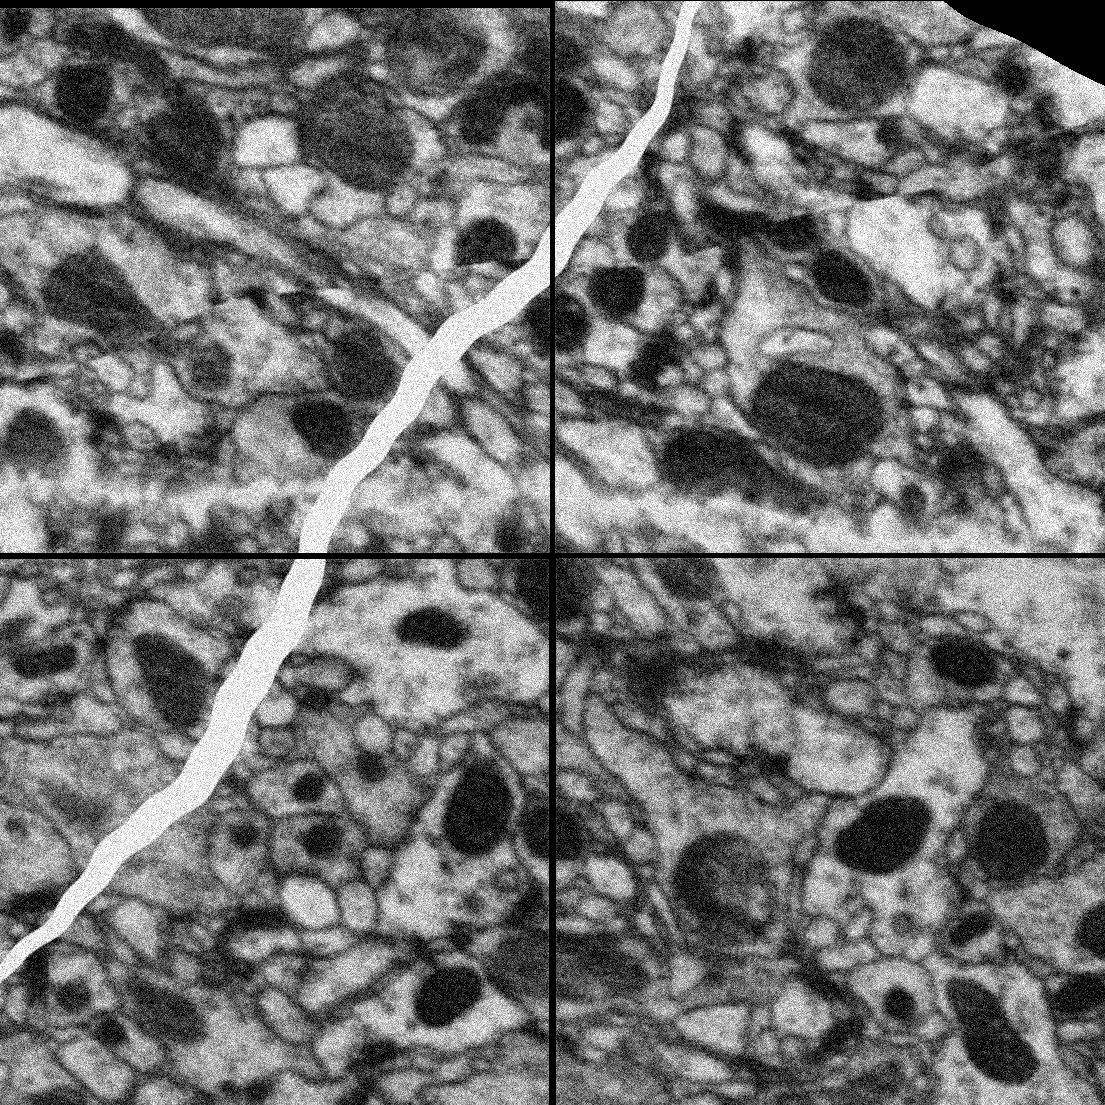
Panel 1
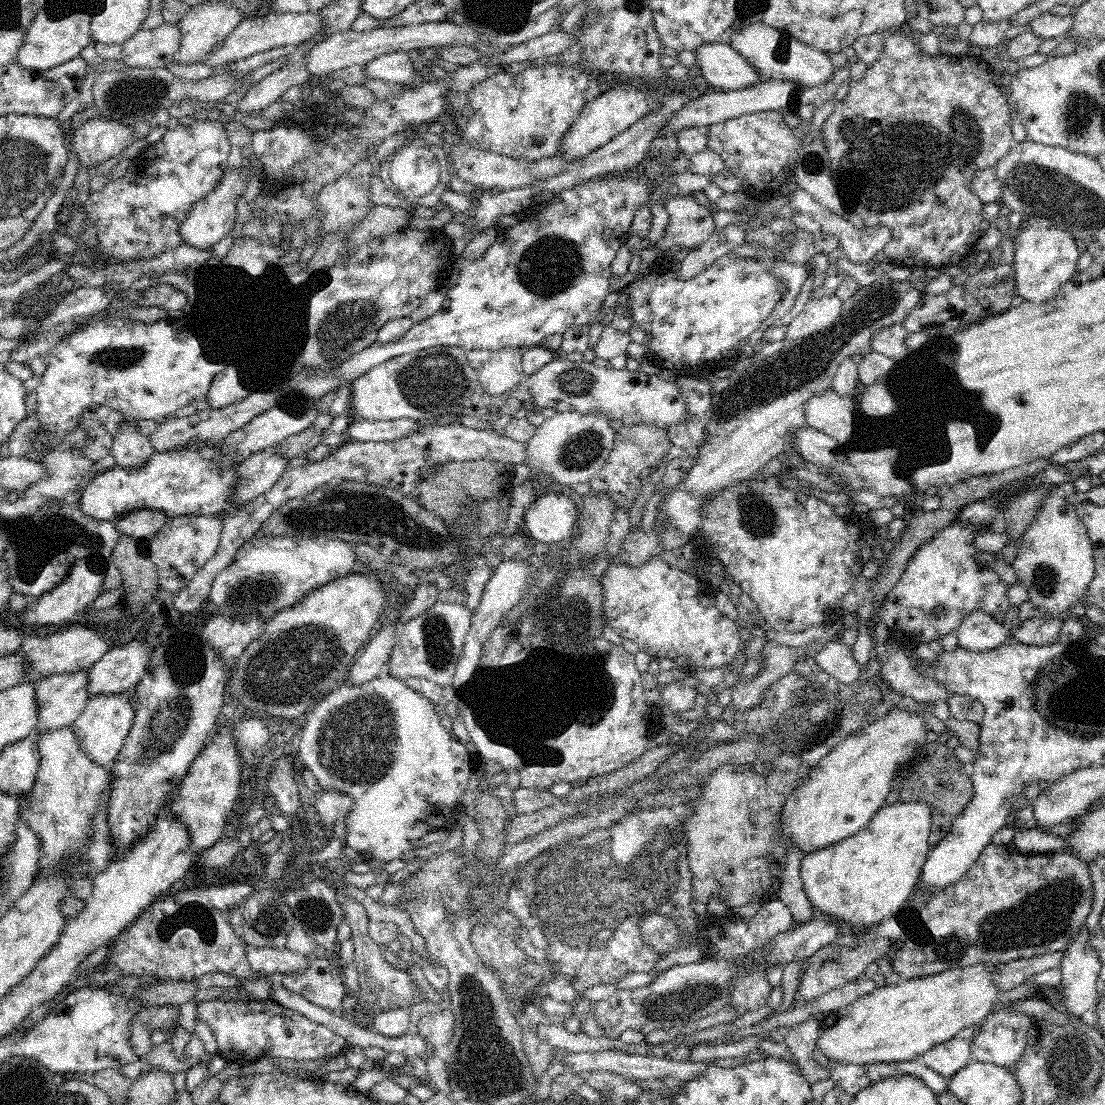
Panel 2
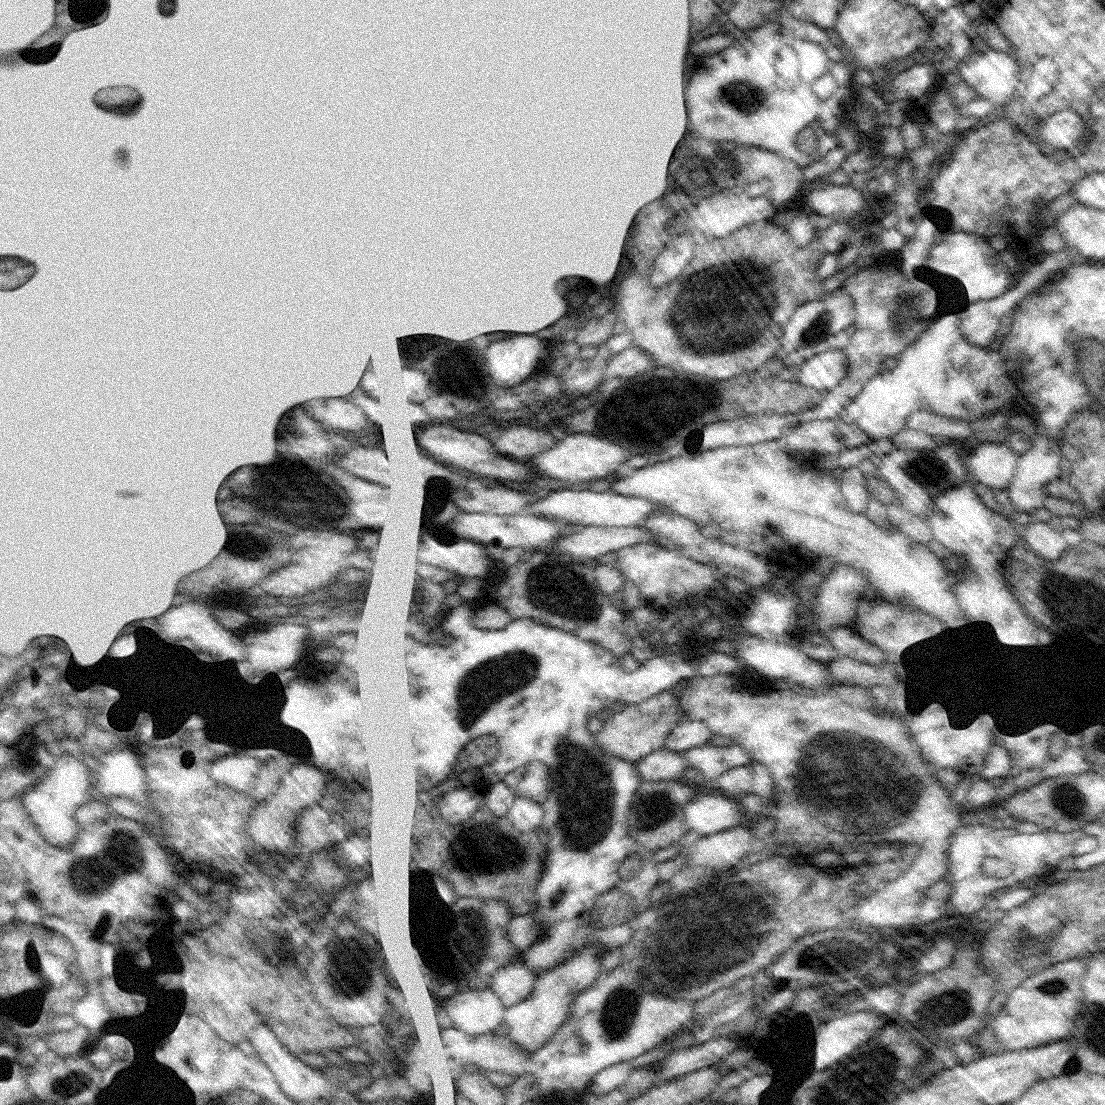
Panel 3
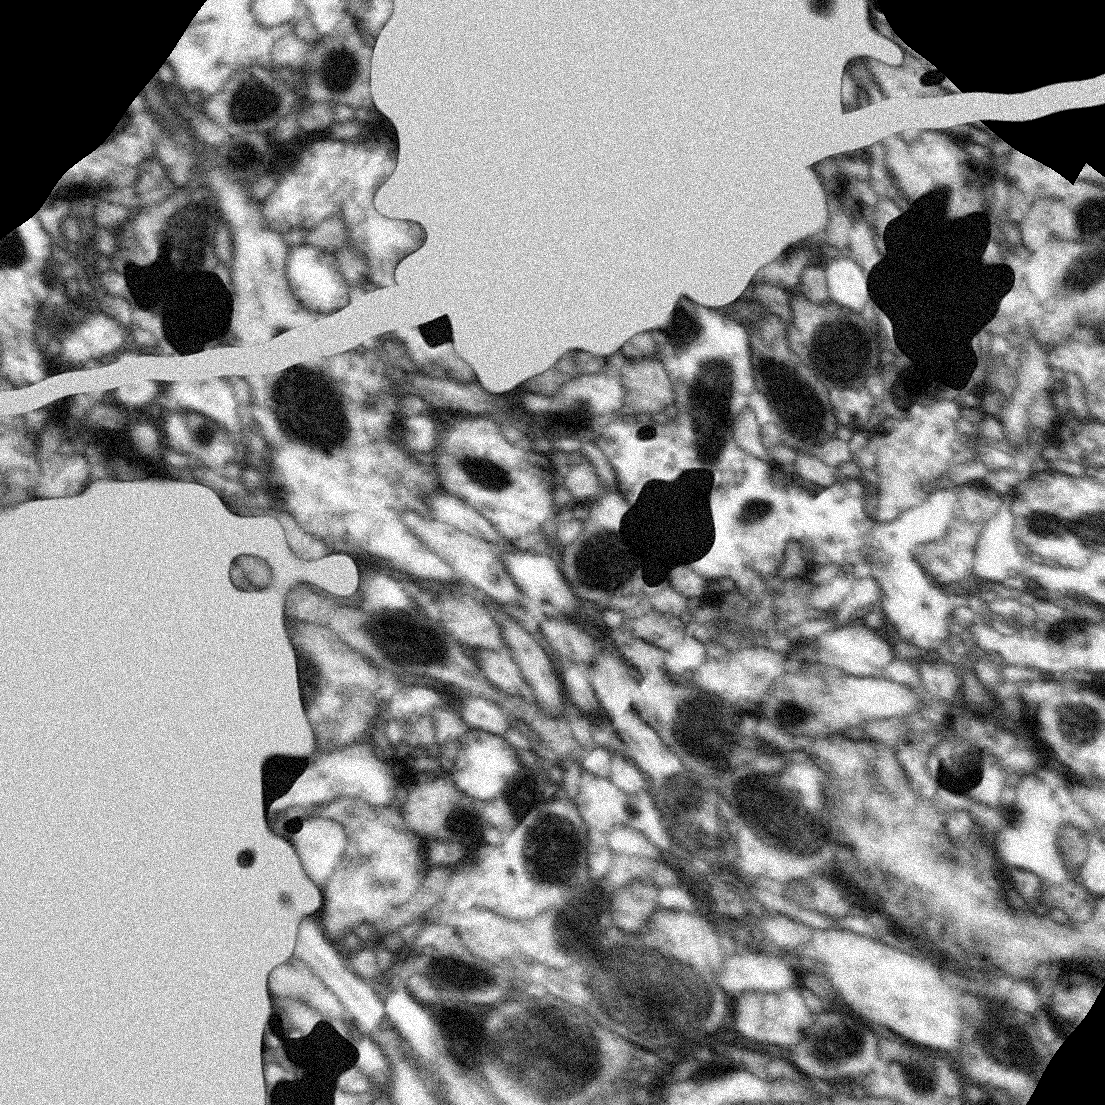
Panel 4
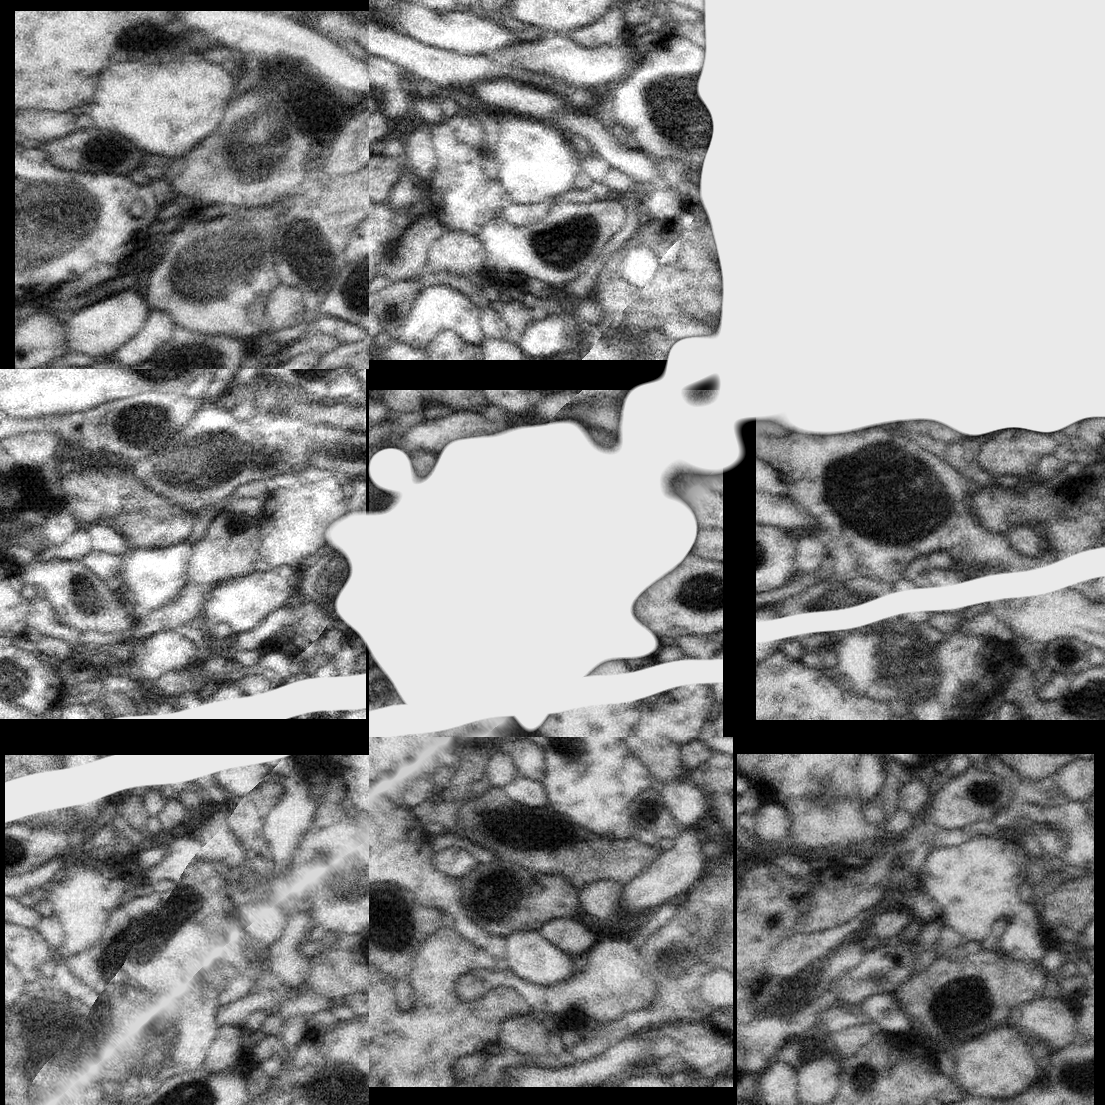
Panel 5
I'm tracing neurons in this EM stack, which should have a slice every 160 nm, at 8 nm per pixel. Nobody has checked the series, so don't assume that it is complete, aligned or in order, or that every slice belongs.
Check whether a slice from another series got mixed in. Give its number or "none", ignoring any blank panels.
2

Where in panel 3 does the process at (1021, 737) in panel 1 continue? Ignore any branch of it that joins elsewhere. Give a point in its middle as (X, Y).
(1027, 495)

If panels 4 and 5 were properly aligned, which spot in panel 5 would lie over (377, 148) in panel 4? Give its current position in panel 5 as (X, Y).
(952, 715)

